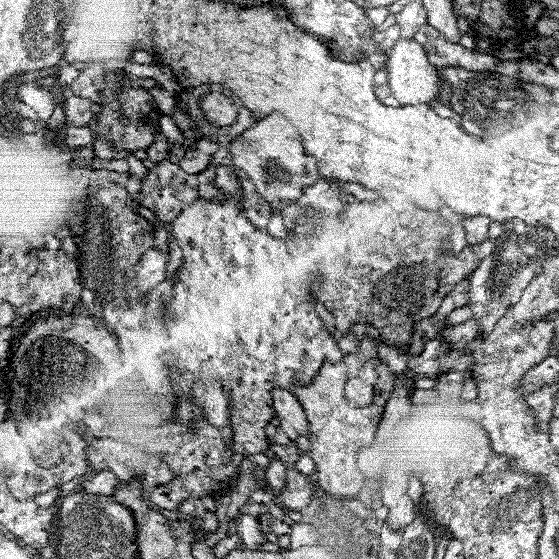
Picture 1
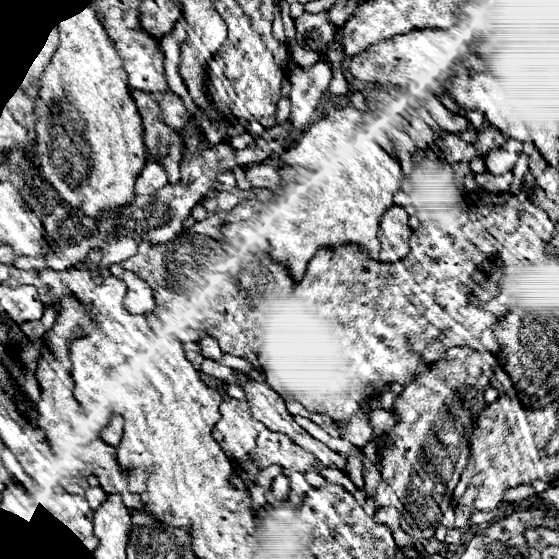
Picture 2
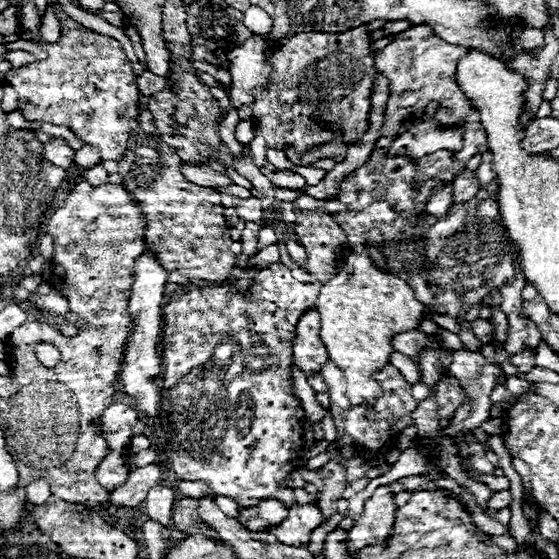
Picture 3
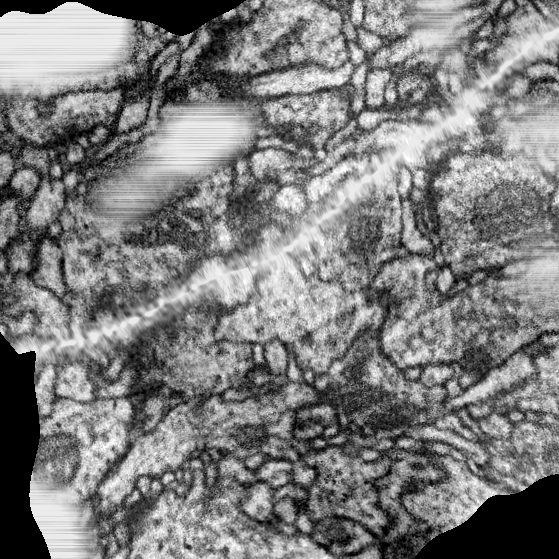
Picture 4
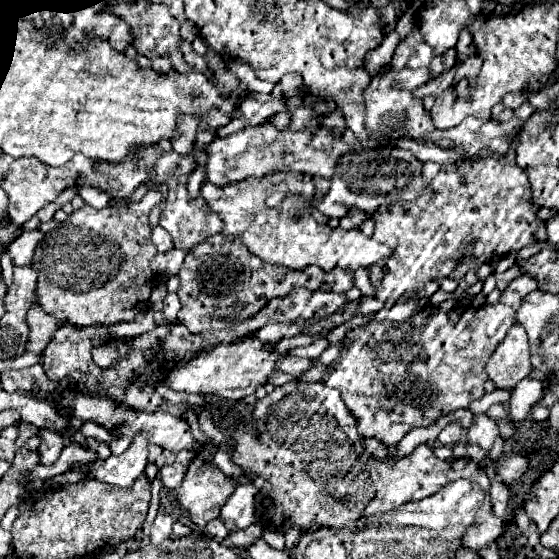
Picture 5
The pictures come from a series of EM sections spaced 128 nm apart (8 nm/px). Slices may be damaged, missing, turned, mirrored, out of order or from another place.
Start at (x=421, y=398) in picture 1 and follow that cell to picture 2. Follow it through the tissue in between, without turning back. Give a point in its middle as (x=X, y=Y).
(x=263, y=175)

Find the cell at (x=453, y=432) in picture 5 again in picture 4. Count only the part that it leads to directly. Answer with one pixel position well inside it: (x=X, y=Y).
(x=74, y=153)

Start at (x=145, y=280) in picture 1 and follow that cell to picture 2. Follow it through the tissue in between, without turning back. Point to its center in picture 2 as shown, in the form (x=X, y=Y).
(x=384, y=420)

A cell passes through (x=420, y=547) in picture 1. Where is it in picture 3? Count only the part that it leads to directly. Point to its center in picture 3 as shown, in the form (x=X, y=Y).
(x=500, y=500)

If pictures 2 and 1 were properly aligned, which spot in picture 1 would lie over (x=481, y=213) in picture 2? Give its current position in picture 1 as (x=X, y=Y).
(x=226, y=474)

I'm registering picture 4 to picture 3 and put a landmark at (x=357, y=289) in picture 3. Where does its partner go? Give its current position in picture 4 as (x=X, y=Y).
(x=317, y=310)

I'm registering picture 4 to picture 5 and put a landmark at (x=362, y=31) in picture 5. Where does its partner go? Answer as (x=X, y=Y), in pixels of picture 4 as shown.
(x=316, y=505)

